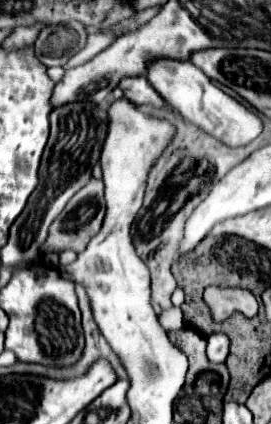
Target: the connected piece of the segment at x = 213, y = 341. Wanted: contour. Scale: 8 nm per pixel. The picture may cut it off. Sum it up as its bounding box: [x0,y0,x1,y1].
[207,334,229,362]

